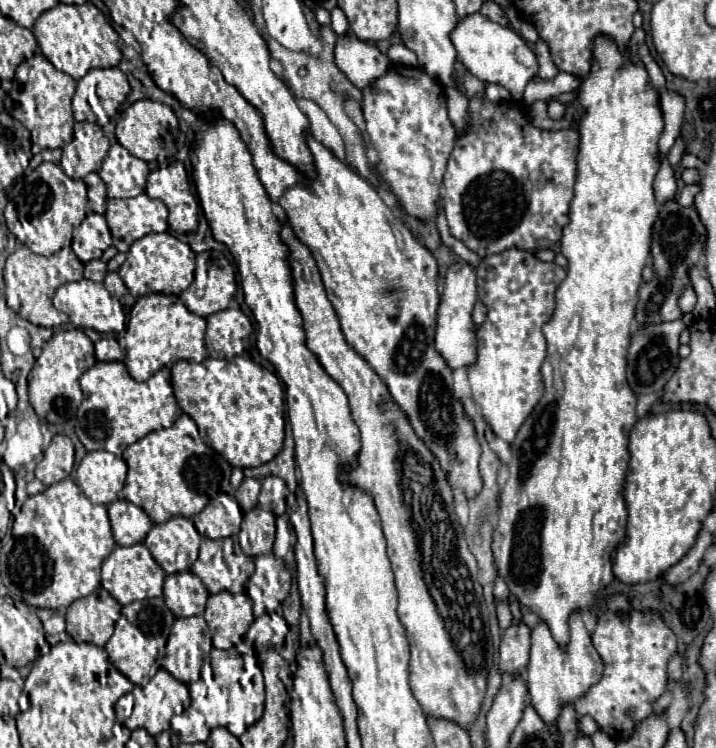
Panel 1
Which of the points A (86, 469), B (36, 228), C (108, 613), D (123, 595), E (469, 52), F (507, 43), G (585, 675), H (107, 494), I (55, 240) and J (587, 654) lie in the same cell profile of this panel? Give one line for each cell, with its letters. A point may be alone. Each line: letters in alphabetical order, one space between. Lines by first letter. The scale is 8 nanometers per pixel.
A H
B I
C
D
E F
G J

